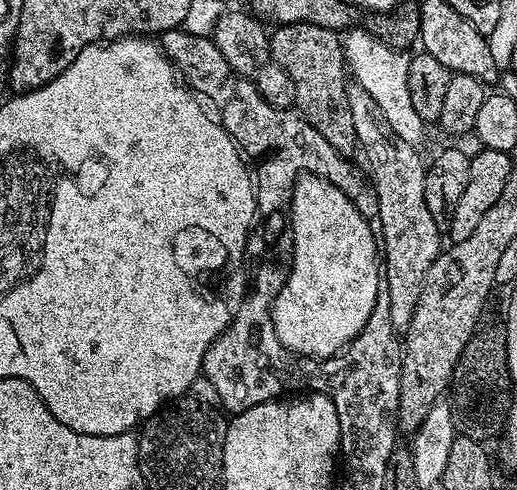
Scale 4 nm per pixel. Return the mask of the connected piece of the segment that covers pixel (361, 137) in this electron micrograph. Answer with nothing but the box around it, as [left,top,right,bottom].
[347,83,444,333]

